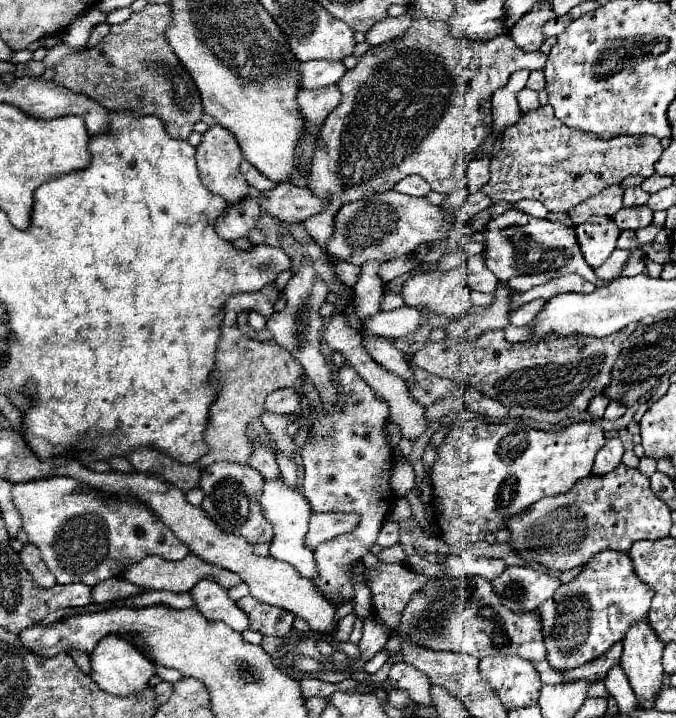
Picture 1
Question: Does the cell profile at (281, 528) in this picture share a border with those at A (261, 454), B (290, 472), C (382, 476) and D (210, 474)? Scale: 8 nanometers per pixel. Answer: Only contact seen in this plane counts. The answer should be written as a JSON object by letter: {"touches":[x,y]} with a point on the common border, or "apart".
{"A":{"touches":[271,480]},"B":{"touches":[286,484]},"C":{"touches":[315,566]},"D":{"touches":[264,514]}}

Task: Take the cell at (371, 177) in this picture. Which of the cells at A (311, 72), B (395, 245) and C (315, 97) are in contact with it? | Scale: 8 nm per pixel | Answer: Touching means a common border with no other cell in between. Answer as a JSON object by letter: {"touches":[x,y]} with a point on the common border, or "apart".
{"A":{"touches":[341,77]},"B":{"touches":[339,212]},"C":{"touches":[332,110]}}

